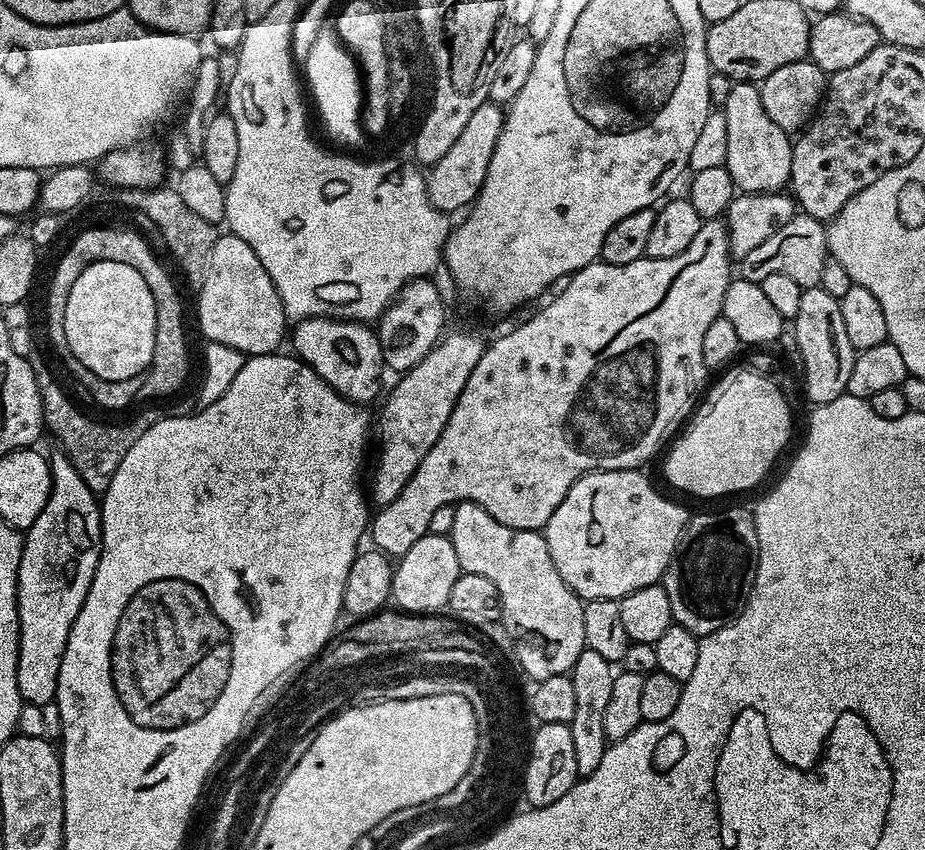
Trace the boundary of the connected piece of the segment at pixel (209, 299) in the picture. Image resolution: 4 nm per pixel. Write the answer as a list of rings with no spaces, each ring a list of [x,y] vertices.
[[[231,234],[217,235],[214,250],[208,259],[208,272],[198,292],[200,301],[196,304],[196,312],[200,315],[200,328],[204,331],[205,341],[234,346],[234,350],[244,353],[245,357],[275,353],[283,340],[285,343],[284,303],[280,301],[266,266],[258,254],[242,242],[242,238]]]

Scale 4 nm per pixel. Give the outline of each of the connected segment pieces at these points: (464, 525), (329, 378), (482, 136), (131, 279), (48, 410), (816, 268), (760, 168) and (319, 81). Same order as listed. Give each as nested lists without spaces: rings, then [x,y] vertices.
[[[466,503],[454,507],[450,539],[461,572],[482,574],[482,578],[490,578],[498,586],[500,620],[507,639],[512,639],[519,671],[524,671],[532,682],[571,673],[578,654],[586,647],[582,630],[584,604],[562,582],[543,535],[539,531],[502,526],[482,506]]]
[[[311,316],[309,320],[299,321],[295,327],[290,332],[291,351],[305,364],[309,364],[338,394],[361,406],[368,406],[376,395],[381,395],[380,371],[386,368],[384,351],[379,335],[373,329],[371,332],[367,323],[338,320],[330,316]]]
[[[489,102],[478,106],[478,110],[470,114],[462,134],[454,138],[454,146],[450,146],[450,150],[446,150],[446,154],[442,154],[442,158],[438,158],[438,162],[427,169],[428,197],[439,212],[453,214],[459,208],[467,209],[480,193],[486,170],[490,166],[490,154],[494,154],[505,115],[505,109],[499,104]]]
[[[94,262],[80,280],[70,286],[64,307],[68,351],[99,378],[122,380],[139,377],[152,363],[155,342],[155,306],[146,278],[122,262]]]
[[[33,359],[31,365],[40,397],[44,400],[44,423],[47,431],[56,435],[57,442],[64,447],[61,448],[63,455],[68,456],[74,470],[82,474],[82,482],[86,482],[92,492],[102,494],[110,486],[122,458],[126,458],[126,450],[130,450],[130,446],[134,446],[134,442],[138,442],[138,438],[142,438],[142,434],[146,434],[146,430],[150,430],[150,426],[154,426],[154,422],[162,418],[162,412],[156,408],[148,408],[121,428],[116,424],[99,424],[76,409],[75,402],[60,389],[59,382],[52,377],[46,361]]]
[[[797,214],[790,218],[790,222],[786,222],[786,226],[774,230],[766,242],[750,250],[750,254],[739,257],[738,276],[739,279],[759,285],[762,278],[767,278],[769,274],[786,274],[792,281],[798,282],[800,288],[815,288],[822,278],[822,266],[829,258],[825,225],[813,216]]]
[[[736,82],[731,85],[722,111],[726,122],[723,167],[727,168],[732,183],[741,193],[780,192],[789,187],[792,175],[793,137],[768,118],[762,106],[760,89],[752,82]]]
[[[328,26],[321,29],[314,42],[304,71],[324,122],[325,130],[338,142],[358,145],[364,139],[362,120],[362,82],[358,66],[347,48],[340,43],[335,31]]]

